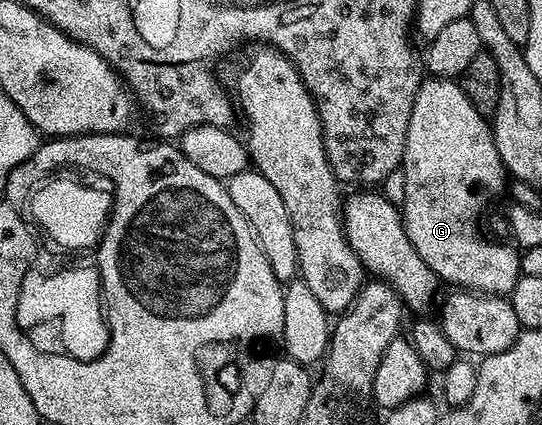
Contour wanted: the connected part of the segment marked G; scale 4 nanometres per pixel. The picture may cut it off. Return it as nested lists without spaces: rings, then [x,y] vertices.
[[[435,76],[422,80],[415,95],[415,107],[411,107],[411,123],[407,127],[405,154],[399,169],[406,175],[406,201],[399,207],[401,222],[405,225],[407,239],[411,239],[429,270],[442,282],[450,281],[453,287],[475,293],[512,294],[517,278],[522,276],[522,254],[509,245],[484,241],[477,234],[481,205],[507,189],[507,170],[499,159],[490,122],[475,111],[471,99],[467,99],[456,80]]]

